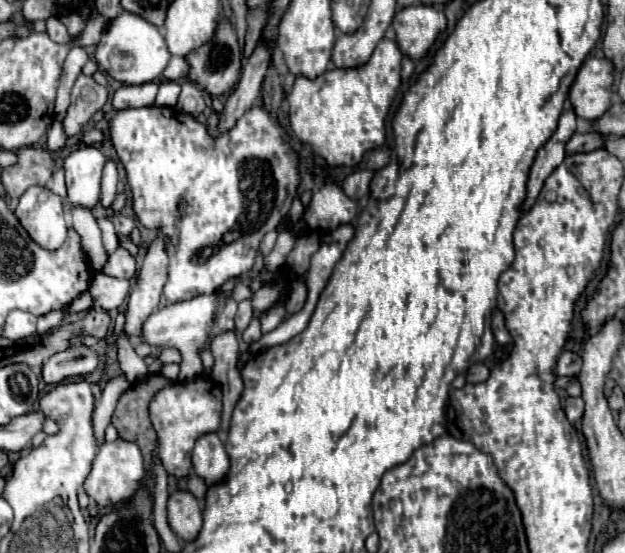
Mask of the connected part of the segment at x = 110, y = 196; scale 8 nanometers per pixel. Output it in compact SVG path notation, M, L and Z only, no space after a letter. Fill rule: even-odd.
M108 162L108 164L104 166L102 198L100 198L100 202L102 202L104 208L110 208L110 206L112 206L112 202L114 202L114 198L116 198L119 189L119 172L116 170L116 164L114 164L114 162Z

